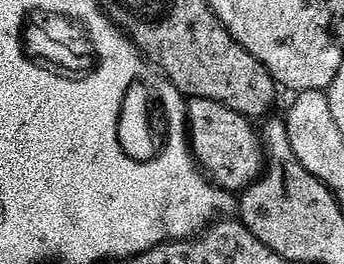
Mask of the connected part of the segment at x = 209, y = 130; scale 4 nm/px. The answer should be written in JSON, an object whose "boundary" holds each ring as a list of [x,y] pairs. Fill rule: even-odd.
{"boundary":[[[192,98],[187,102],[187,129],[191,152],[195,155],[198,169],[210,178],[215,186],[228,192],[242,192],[263,173],[265,155],[258,129],[252,119],[233,112],[225,104],[213,100]]]}

